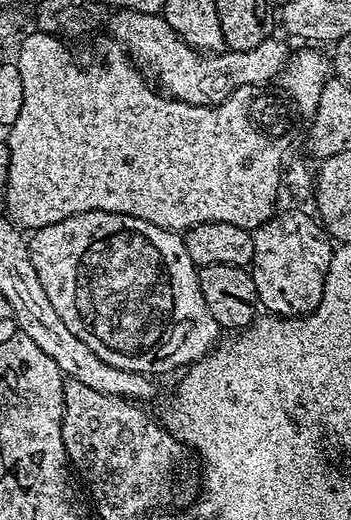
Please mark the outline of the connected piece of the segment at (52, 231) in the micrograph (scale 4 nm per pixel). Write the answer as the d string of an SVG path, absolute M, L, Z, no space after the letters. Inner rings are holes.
M85 211L79 215L68 217L64 221L56 221L47 227L39 227L29 236L30 256L32 265L36 265L36 277L40 277L40 285L44 285L44 293L48 293L48 301L52 301L52 309L60 313L60 321L76 333L100 361L108 365L116 365L116 369L139 371L151 377L159 377L165 371L174 371L177 367L189 368L190 364L198 359L203 359L210 350L219 342L220 328L218 322L208 313L208 305L204 305L204 297L200 293L198 284L198 268L195 267L192 257L188 257L186 240L177 231L169 231L163 227L152 225L140 217L121 215L115 211Z

